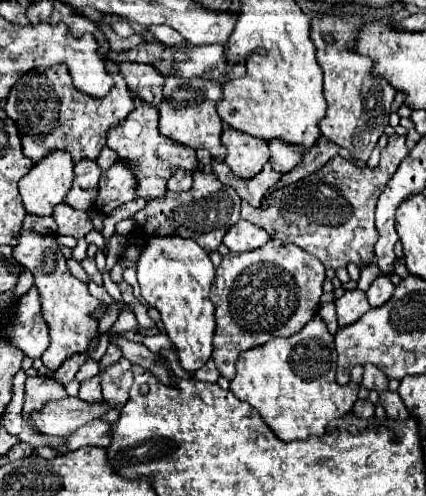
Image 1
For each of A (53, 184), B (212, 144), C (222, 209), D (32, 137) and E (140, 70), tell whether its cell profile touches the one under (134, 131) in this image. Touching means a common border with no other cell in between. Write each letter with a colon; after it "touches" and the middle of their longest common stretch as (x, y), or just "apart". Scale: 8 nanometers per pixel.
A: apart
B: touches (168, 136)
C: touches (159, 197)
D: touches (116, 124)
E: touches (140, 97)

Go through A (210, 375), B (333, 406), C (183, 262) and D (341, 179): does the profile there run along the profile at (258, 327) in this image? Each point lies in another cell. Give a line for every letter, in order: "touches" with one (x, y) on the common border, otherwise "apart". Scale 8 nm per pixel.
A: touches (216, 366)
B: touches (266, 342)
C: touches (214, 312)
D: touches (301, 248)

